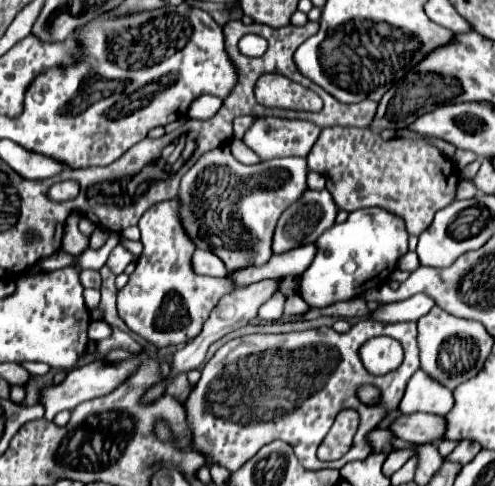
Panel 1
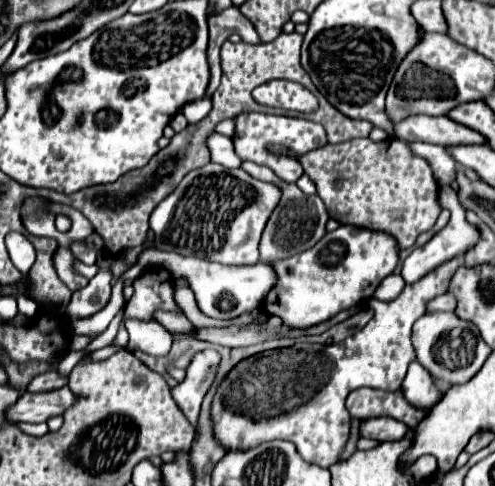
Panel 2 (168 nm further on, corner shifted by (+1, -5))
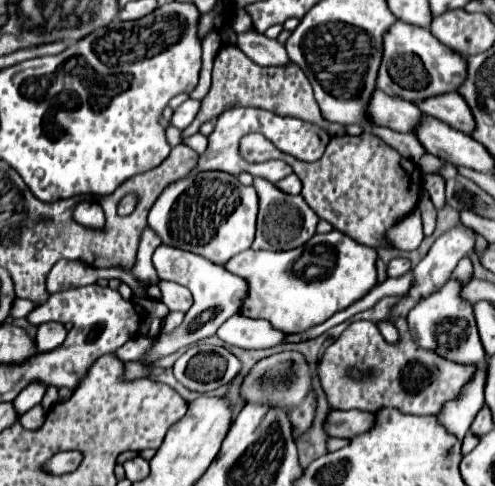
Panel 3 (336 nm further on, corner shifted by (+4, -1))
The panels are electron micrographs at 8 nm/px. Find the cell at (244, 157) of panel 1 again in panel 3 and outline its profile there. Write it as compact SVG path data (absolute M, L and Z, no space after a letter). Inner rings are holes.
M255 178L253 182L259 196L259 216L257 216L257 236L253 242L253 250L293 250L303 246L313 234L319 222L317 214L305 204L301 196L291 196L275 188L275 184Z

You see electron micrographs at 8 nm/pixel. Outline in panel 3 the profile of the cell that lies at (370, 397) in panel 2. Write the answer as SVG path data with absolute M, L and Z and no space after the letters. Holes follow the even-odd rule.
M397 318L393 324L399 330L399 342L395 344L385 342L373 322L353 322L325 350L317 364L317 374L333 410L375 412L383 406L391 406L403 414L439 414L445 402L457 398L465 382L473 378L477 366L449 362L439 354L433 354L433 350L417 346L409 334L405 318ZM353 370L361 372L361 378L353 378Z

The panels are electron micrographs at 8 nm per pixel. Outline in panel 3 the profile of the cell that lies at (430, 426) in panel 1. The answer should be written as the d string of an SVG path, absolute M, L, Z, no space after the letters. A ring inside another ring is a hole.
M331 410L323 422L323 430L327 436L333 438L353 438L357 434L363 434L373 426L373 414L361 412L361 410Z

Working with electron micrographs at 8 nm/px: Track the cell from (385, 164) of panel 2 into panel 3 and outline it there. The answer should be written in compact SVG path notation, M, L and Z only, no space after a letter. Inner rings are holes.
M363 132L359 136L333 136L323 158L319 158L317 162L301 162L289 154L283 154L261 134L247 134L245 138L241 138L239 150L241 156L251 164L267 160L287 162L299 176L303 184L301 196L313 208L313 212L321 220L333 224L335 230L341 230L355 242L371 248L385 248L385 232L401 222L417 206L419 200L419 170L415 166L407 170L405 164L413 162L401 158L397 150L369 132Z

